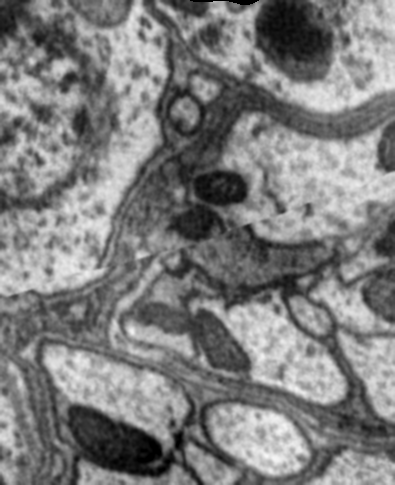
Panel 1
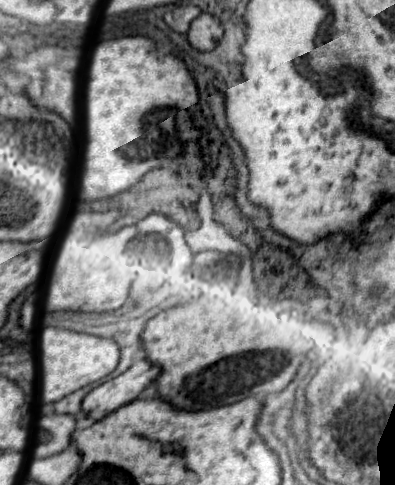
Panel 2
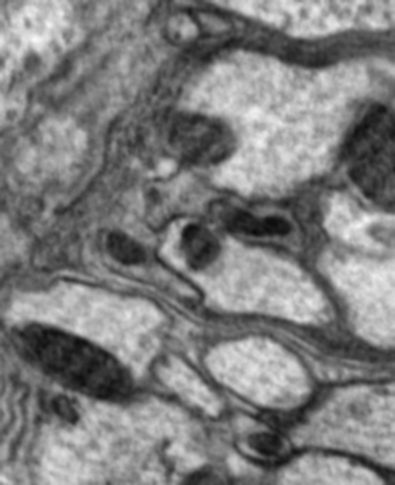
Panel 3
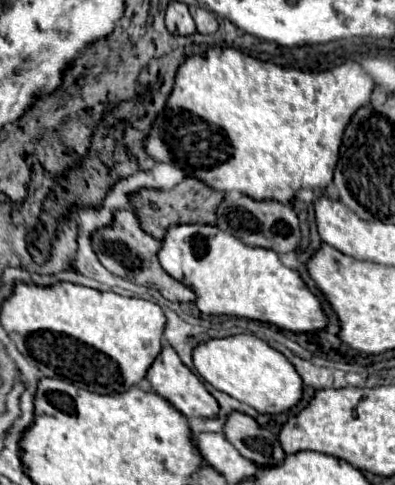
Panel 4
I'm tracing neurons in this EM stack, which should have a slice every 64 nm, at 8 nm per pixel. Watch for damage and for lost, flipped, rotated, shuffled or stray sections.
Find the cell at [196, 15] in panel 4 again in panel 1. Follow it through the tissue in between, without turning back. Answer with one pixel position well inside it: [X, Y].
[205, 90]

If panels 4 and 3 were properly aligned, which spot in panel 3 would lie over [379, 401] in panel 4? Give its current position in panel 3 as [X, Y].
[389, 396]

